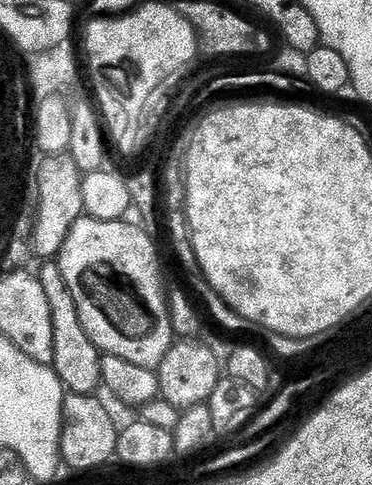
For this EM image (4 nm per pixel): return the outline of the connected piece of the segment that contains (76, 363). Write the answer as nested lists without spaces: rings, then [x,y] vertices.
[[[47,259],[37,269],[41,287],[45,287],[45,299],[49,299],[49,311],[53,315],[53,368],[67,393],[94,394],[100,388],[103,376],[101,363],[104,354],[89,339],[85,327],[81,323],[81,315],[77,315],[77,303],[73,303],[73,291],[69,291],[69,283],[65,283],[65,275],[61,275],[58,260]]]

